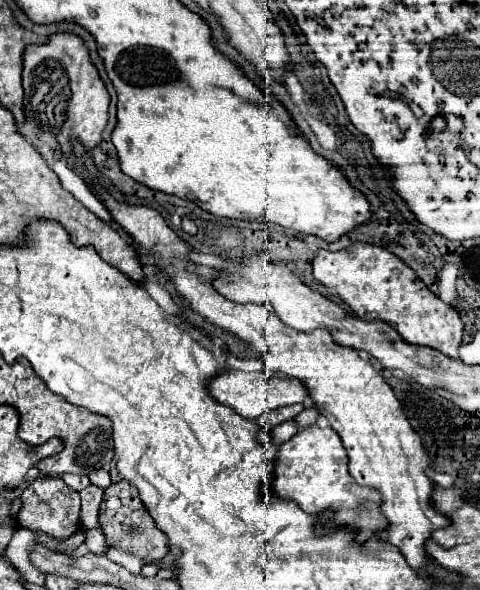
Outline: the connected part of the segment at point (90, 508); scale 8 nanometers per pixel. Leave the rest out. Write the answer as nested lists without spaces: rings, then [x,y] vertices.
[[[89,486],[85,490],[79,492],[81,494],[81,524],[89,530],[89,528],[95,528],[99,522],[97,522],[97,512],[99,512],[99,506],[101,506],[101,500],[103,500],[103,488],[97,488],[97,486]]]

